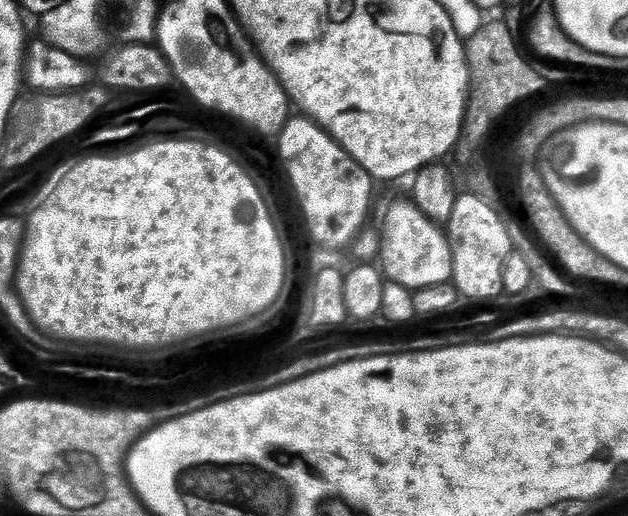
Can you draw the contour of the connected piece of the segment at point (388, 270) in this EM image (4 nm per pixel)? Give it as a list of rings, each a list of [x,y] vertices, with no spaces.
[[[412,202],[392,204],[384,212],[384,221],[380,224],[380,260],[379,267],[391,283],[401,284],[413,290],[429,288],[435,284],[447,284],[452,279],[452,247],[448,245],[445,229]]]

